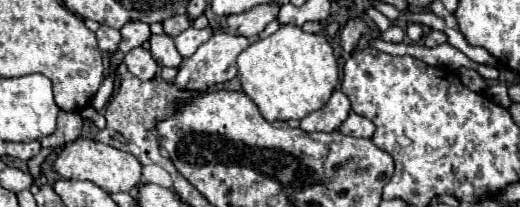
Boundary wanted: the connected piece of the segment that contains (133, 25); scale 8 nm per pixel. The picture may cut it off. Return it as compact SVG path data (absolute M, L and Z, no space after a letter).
M128 22L122 26L120 32L122 32L122 42L120 42L118 52L114 54L114 62L120 62L126 52L144 44L150 38L150 26L144 22Z

